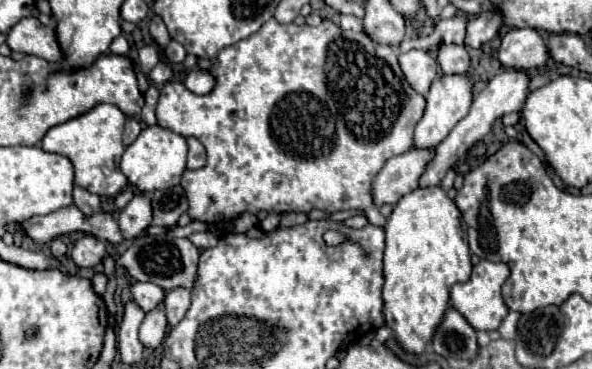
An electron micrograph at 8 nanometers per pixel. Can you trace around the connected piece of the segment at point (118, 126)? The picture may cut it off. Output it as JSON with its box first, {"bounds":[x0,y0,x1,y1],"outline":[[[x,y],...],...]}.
{"bounds":[42,104,128,196],"outline":[[[98,104],[90,112],[50,128],[42,140],[42,150],[66,156],[74,164],[74,172],[76,172],[74,180],[78,186],[98,196],[116,196],[128,184],[126,176],[118,166],[124,154],[124,144],[122,144],[124,122],[126,122],[126,116],[118,106]]]}

